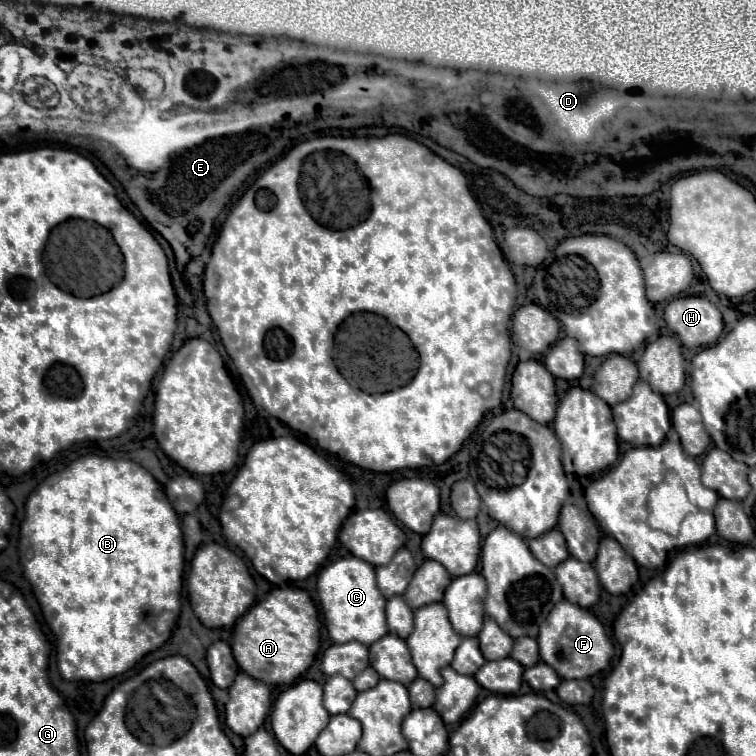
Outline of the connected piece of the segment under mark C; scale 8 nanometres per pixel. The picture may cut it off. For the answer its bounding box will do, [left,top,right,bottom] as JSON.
[317,557,387,645]

